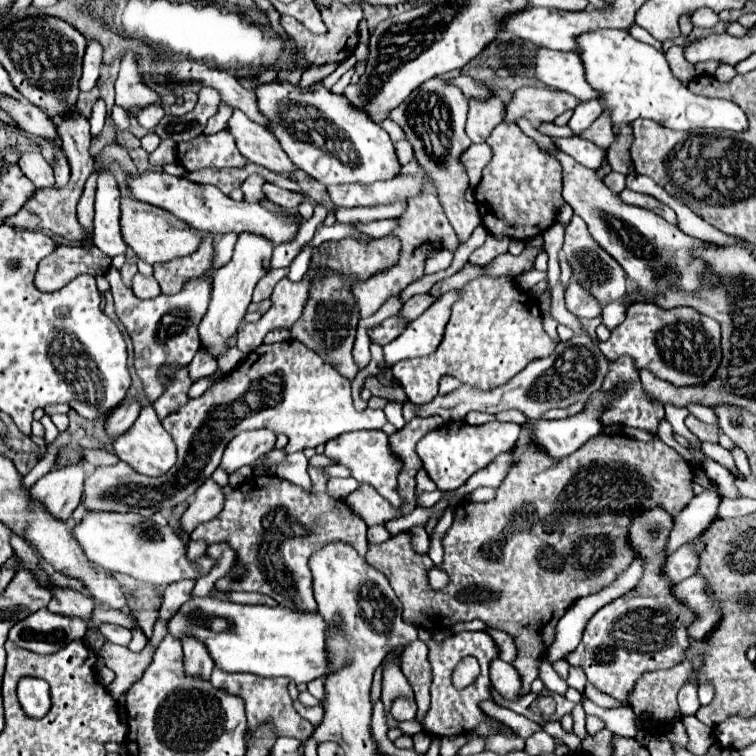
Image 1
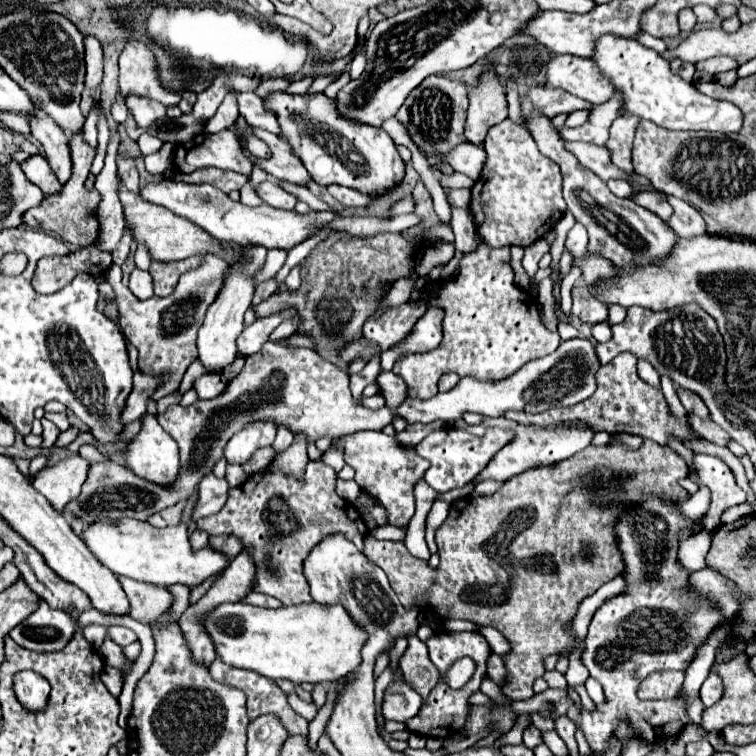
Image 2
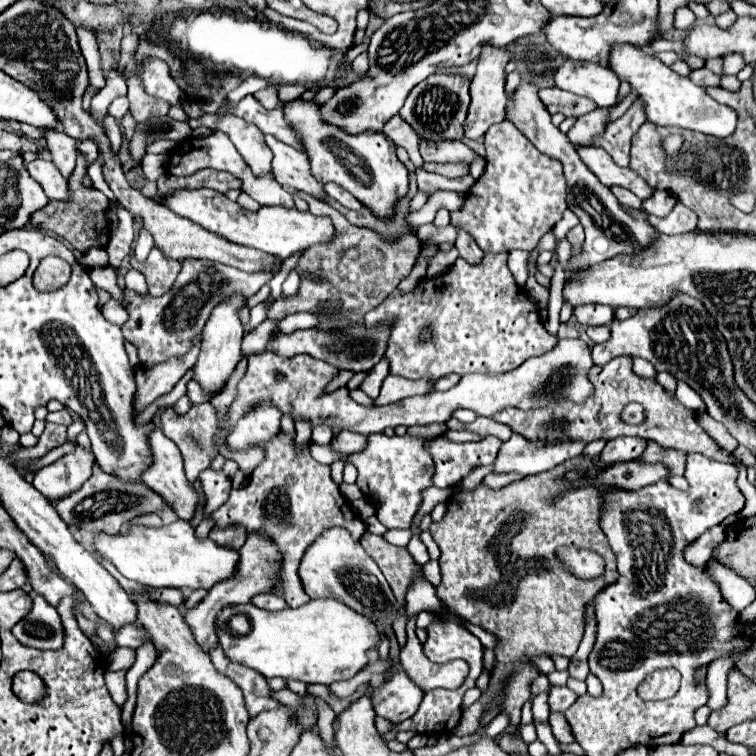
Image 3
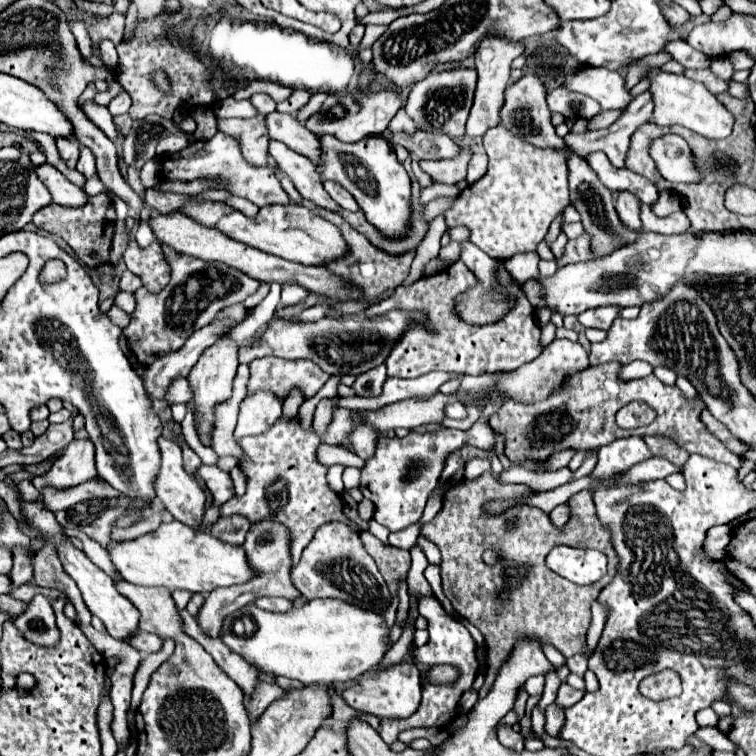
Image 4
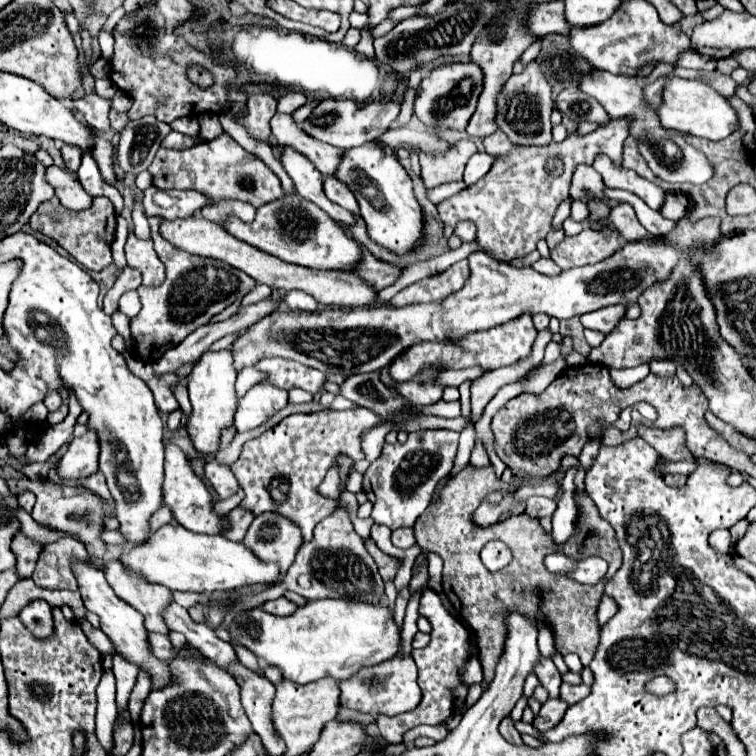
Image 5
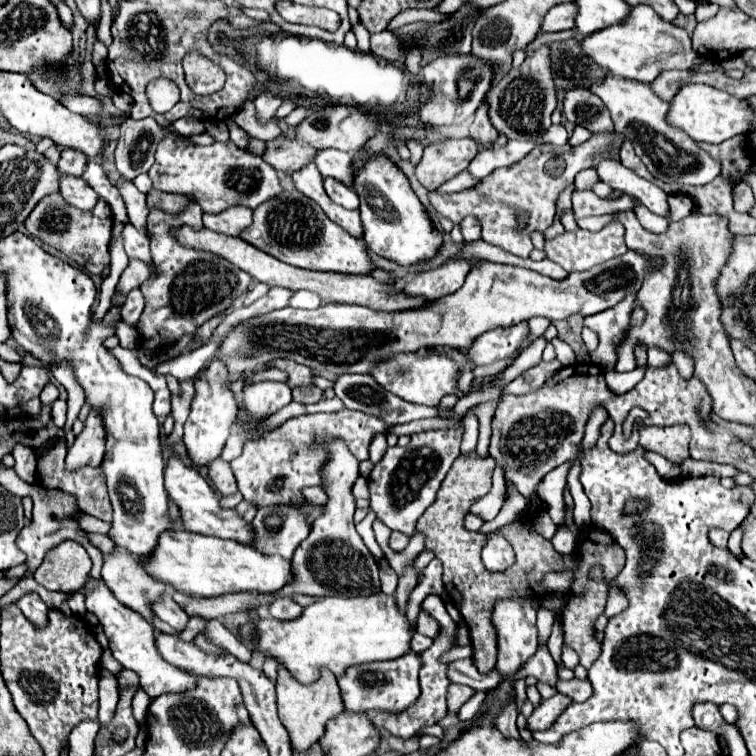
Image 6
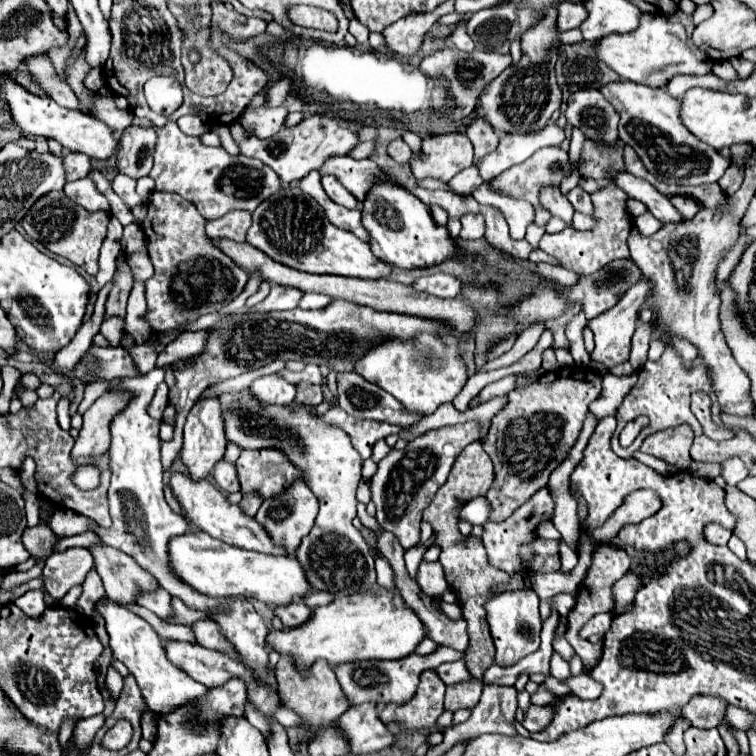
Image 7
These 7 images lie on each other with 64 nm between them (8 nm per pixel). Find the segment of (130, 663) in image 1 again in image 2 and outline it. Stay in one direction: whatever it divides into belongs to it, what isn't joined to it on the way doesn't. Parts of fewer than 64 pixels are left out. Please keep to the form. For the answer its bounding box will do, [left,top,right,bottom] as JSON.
[100,634,132,676]

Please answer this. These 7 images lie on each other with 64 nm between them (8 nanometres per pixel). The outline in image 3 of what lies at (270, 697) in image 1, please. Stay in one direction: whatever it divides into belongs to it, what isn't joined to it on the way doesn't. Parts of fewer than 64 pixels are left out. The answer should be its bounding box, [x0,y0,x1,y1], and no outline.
[210,646,280,718]

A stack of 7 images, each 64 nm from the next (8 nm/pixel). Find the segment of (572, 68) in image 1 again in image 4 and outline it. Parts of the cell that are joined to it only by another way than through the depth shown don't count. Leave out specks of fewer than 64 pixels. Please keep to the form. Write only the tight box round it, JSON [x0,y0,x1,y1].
[566,66,634,110]

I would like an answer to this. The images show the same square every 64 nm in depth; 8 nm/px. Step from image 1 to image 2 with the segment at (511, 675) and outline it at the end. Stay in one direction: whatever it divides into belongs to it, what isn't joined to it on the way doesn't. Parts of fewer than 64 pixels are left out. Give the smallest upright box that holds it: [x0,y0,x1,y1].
[488,654,506,684]

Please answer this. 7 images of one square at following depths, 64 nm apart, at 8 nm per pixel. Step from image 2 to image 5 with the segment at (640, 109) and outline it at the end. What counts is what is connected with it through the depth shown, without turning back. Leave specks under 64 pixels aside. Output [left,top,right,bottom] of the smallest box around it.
[660,78,740,142]

